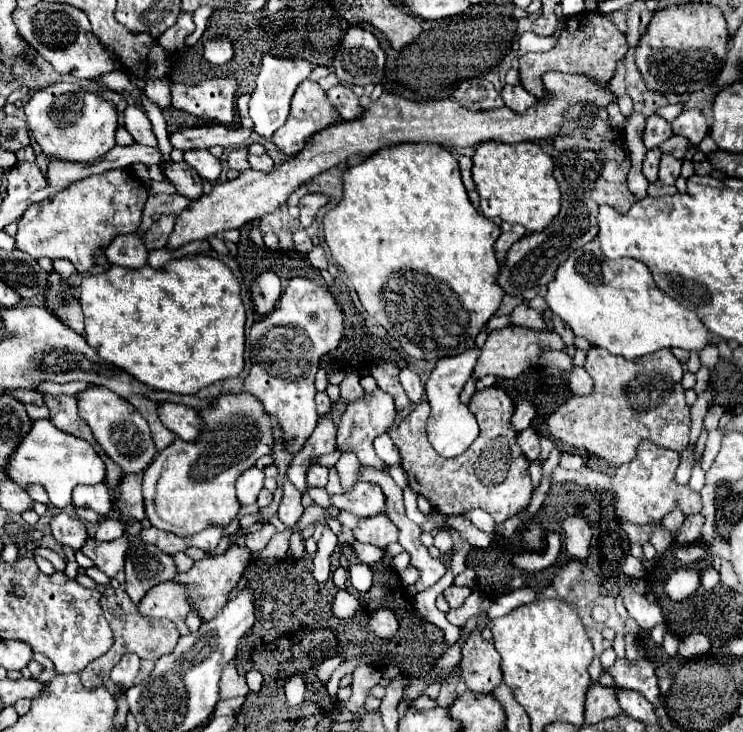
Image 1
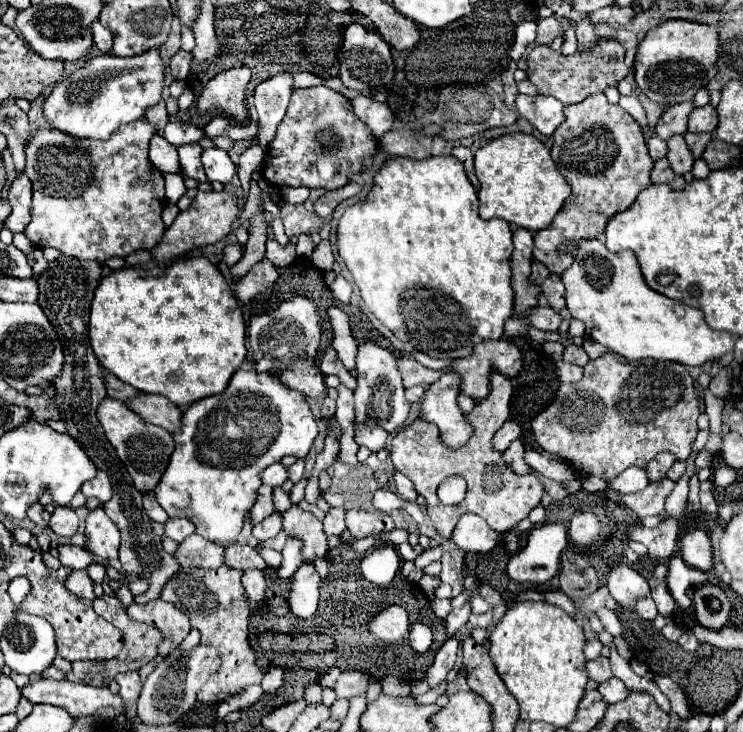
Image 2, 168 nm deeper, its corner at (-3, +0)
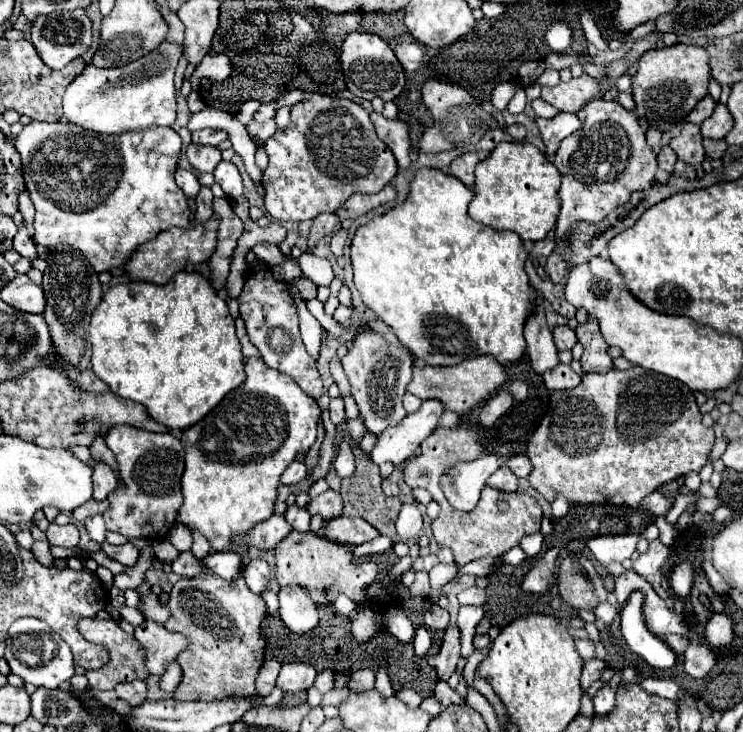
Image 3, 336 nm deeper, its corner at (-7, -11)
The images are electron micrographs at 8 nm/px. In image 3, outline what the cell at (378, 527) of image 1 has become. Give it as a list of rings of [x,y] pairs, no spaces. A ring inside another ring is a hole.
[[[337,517],[327,523],[327,527],[321,527],[317,531],[321,537],[327,537],[329,541],[335,543],[349,543],[349,545],[361,545],[365,541],[371,541],[379,537],[381,533],[363,521],[361,517]]]

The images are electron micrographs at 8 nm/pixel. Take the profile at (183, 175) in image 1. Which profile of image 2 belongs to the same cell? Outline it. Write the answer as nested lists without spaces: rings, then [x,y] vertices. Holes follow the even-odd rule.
[[[183,144],[179,148],[179,160],[183,166],[183,176],[195,178],[199,182],[205,182],[205,172],[203,172],[203,164],[201,164],[201,154],[203,148],[199,144]]]

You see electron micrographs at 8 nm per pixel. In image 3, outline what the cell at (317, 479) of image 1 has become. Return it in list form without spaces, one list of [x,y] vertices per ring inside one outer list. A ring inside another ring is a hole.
[[[327,489],[325,493],[321,493],[309,505],[309,513],[311,515],[321,515],[323,519],[339,517],[341,515],[341,509],[343,509],[341,495],[337,491],[333,491],[333,489]]]

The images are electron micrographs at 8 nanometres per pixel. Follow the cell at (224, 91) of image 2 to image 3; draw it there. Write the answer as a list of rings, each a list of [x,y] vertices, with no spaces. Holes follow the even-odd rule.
[[[249,100],[244,103],[241,109],[237,112],[236,116],[244,125],[253,119],[256,110],[260,107],[261,103],[257,100]]]

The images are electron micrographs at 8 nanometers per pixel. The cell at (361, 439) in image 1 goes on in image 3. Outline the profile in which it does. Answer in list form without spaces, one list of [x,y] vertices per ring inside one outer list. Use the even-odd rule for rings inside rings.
[[[365,331],[355,335],[353,347],[343,357],[341,363],[343,363],[345,375],[349,377],[351,395],[357,401],[357,407],[367,431],[381,435],[385,429],[399,425],[407,417],[407,411],[403,409],[403,395],[405,395],[407,383],[411,381],[413,363],[399,347],[391,347],[375,331]]]

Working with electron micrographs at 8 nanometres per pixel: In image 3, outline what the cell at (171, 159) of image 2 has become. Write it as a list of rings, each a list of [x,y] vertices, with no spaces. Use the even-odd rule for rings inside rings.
[[[177,167],[177,171],[175,171],[175,183],[185,191],[187,197],[195,197],[199,193],[199,187],[201,187],[199,181],[197,181],[197,177],[191,171],[183,169],[183,167]]]

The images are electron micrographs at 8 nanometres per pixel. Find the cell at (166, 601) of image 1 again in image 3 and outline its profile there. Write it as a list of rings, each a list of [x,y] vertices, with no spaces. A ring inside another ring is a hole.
[[[143,621],[135,629],[135,639],[147,651],[147,669],[153,675],[161,675],[171,661],[189,645],[189,639],[181,633],[171,633],[155,621]]]

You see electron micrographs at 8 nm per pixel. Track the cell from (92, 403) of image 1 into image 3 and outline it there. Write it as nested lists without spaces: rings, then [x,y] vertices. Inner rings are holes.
[[[115,425],[107,431],[105,435],[107,447],[115,453],[117,465],[119,465],[119,473],[121,473],[121,481],[123,487],[117,487],[111,495],[109,495],[109,511],[103,513],[105,525],[109,531],[121,533],[127,539],[135,539],[135,537],[149,537],[149,539],[161,539],[169,533],[169,529],[175,525],[175,511],[181,505],[183,497],[181,497],[181,475],[183,475],[183,445],[181,441],[173,435],[173,433],[149,433],[137,427],[129,427],[129,425]]]

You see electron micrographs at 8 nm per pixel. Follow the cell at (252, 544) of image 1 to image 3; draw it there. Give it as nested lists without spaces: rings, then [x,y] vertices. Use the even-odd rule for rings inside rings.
[[[271,515],[271,519],[259,523],[259,527],[255,527],[255,531],[251,531],[251,535],[247,535],[245,545],[269,551],[269,549],[275,549],[277,543],[281,539],[285,539],[289,531],[291,531],[291,527],[285,521],[285,517]]]

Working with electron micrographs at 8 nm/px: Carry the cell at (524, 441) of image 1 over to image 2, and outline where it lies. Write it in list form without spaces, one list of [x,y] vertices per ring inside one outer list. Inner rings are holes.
[[[515,440],[515,442],[511,442],[511,446],[503,452],[503,462],[505,462],[515,474],[529,474],[531,468],[525,464],[523,454],[525,454],[523,442],[521,442],[521,440]]]

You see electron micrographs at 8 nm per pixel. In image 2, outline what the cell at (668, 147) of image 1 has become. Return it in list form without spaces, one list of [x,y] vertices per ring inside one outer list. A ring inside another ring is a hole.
[[[687,132],[687,134],[685,134],[685,140],[687,140],[687,144],[691,146],[695,158],[699,158],[699,156],[705,152],[705,146],[711,142],[711,138],[713,138],[713,134],[709,134],[709,132],[705,132],[705,134]]]

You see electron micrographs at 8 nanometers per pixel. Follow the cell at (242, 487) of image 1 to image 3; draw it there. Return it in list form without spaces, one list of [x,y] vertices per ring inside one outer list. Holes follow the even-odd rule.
[[[295,461],[295,463],[291,463],[291,467],[287,467],[287,469],[283,471],[281,483],[283,483],[283,485],[295,485],[295,483],[303,481],[305,475],[307,475],[305,471],[307,471],[305,465],[303,465],[301,461]]]

